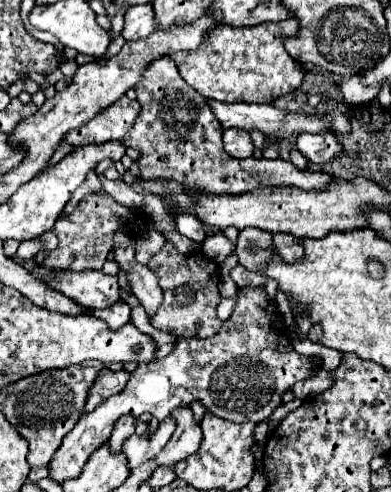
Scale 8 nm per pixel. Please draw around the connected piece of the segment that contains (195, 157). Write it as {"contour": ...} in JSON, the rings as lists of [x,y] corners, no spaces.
{"contour":[[[161,56],[147,66],[135,86],[135,92],[141,104],[141,116],[123,140],[125,144],[141,150],[137,166],[143,180],[179,182],[185,190],[207,196],[237,196],[241,192],[255,190],[259,182],[265,186],[299,186],[303,190],[321,190],[325,184],[335,180],[329,174],[301,172],[291,162],[279,158],[233,160],[233,156],[223,150],[221,124],[217,124],[217,118],[209,112],[209,108],[205,108],[205,98],[181,80],[169,56]]]}

